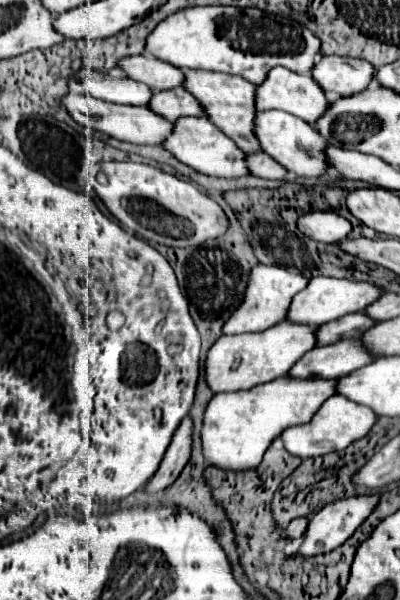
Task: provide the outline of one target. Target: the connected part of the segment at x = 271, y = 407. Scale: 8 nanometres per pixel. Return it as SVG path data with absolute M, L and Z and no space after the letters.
M274 378L252 390L214 394L204 410L202 454L210 466L222 470L252 470L262 462L266 448L288 426L310 422L312 414L334 392L334 380L294 380Z

